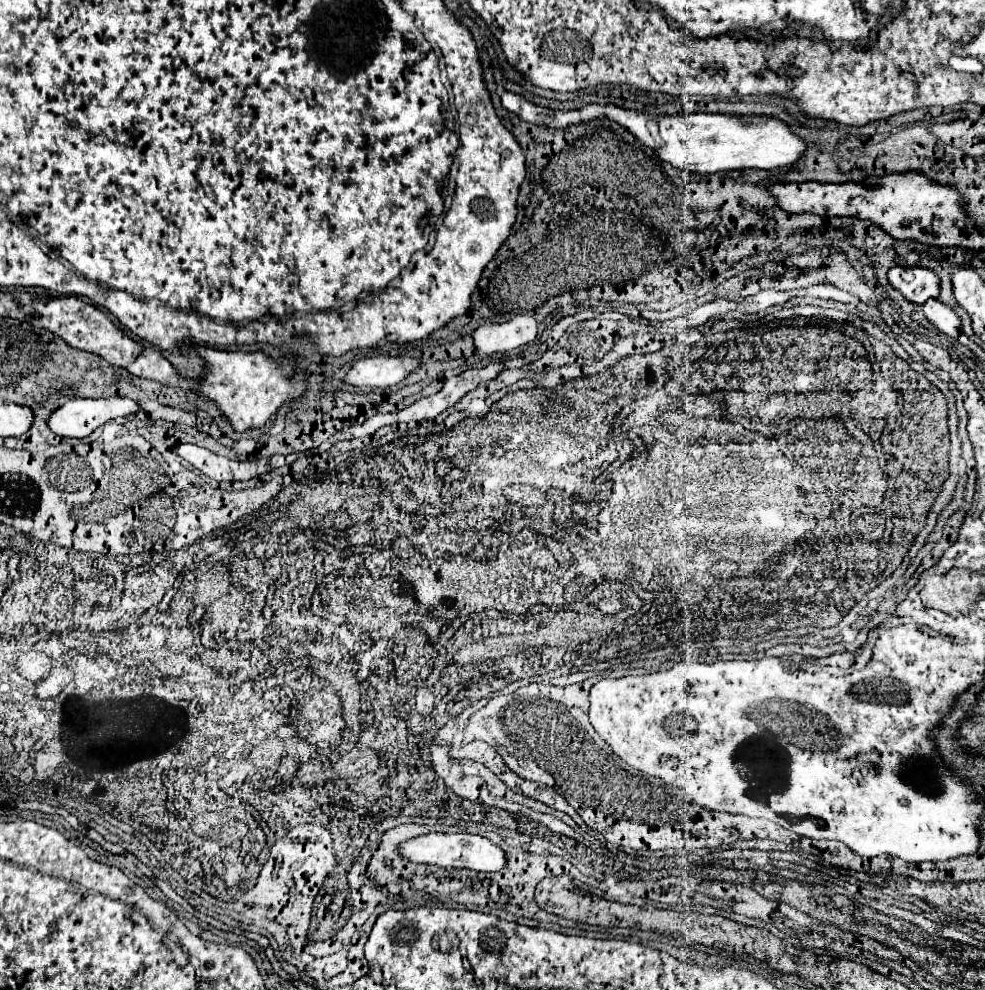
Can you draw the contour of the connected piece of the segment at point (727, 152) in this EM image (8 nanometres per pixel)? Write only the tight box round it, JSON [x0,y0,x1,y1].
[503,91,809,173]

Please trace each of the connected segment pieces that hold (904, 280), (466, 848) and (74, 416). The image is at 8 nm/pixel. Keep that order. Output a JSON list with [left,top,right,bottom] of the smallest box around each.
[[887,267,941,305],[399,833,507,871],[49,397,141,439]]

